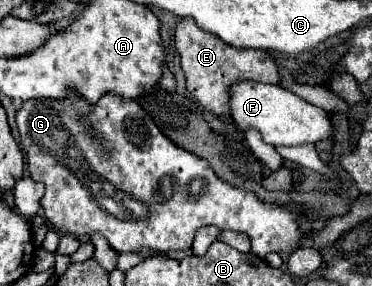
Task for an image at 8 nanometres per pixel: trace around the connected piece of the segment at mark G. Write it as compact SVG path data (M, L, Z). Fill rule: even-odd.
M70 93L62 101L32 99L22 103L22 109L16 113L16 123L20 131L20 145L28 159L28 173L34 181L42 181L46 185L42 195L44 217L58 233L82 237L98 231L108 239L116 253L136 253L140 247L160 251L188 249L192 247L198 227L216 225L218 229L246 233L252 241L252 253L258 257L276 251L286 259L294 249L298 249L302 233L296 223L296 213L290 213L280 205L262 203L254 193L236 189L218 179L208 161L176 147L160 133L152 119L144 119L144 109L134 101L124 101L114 93L100 97L100 103L96 105L86 103L76 93ZM118 193L142 201L148 207L146 219L122 219L126 215L118 207Z

